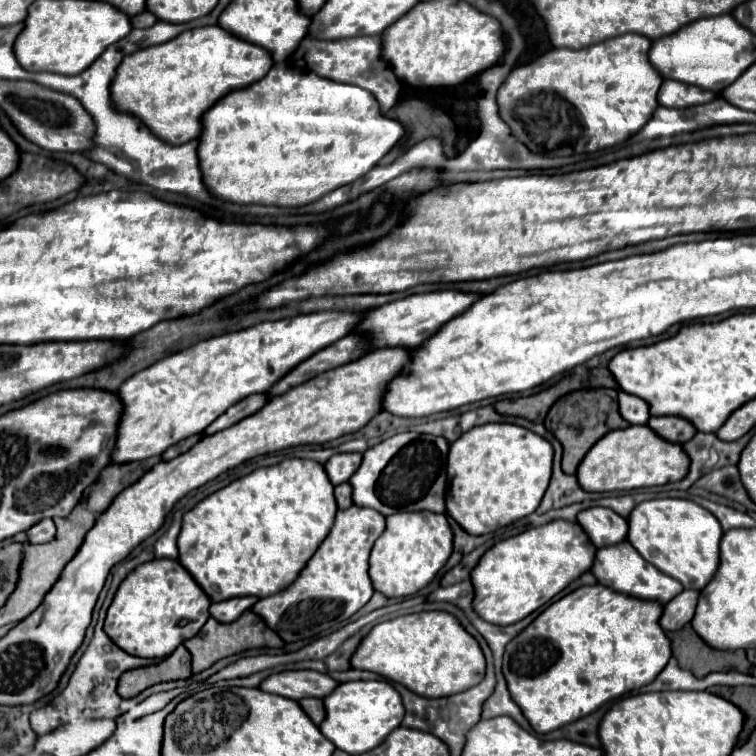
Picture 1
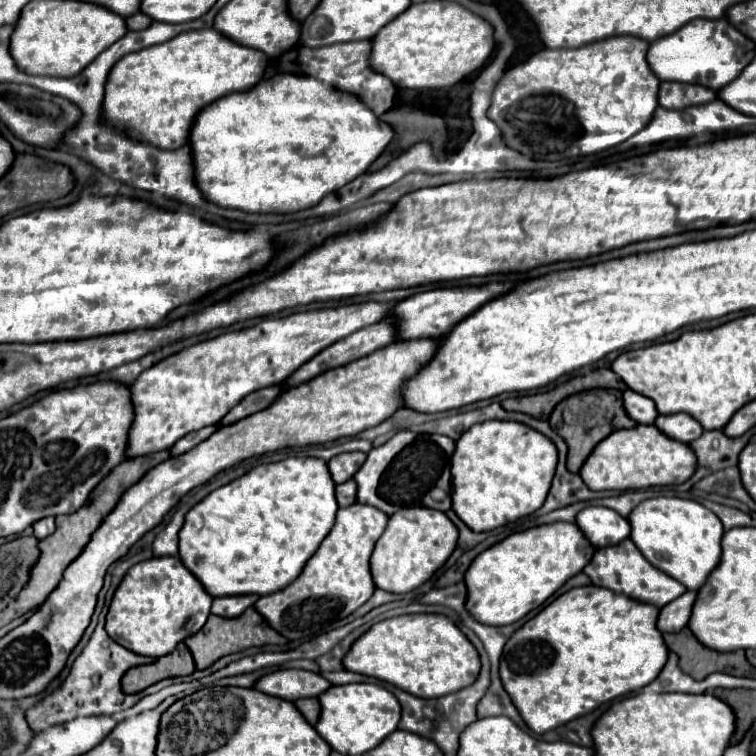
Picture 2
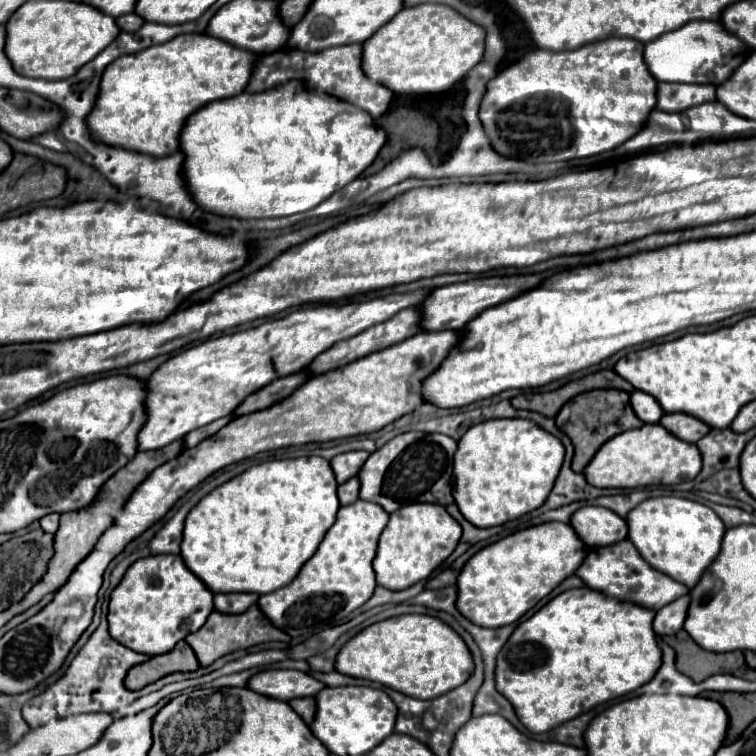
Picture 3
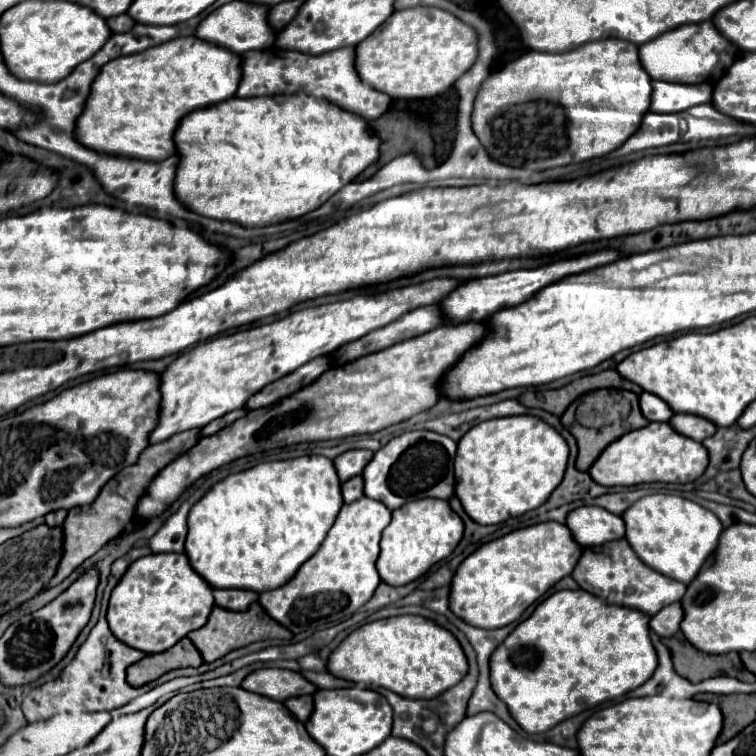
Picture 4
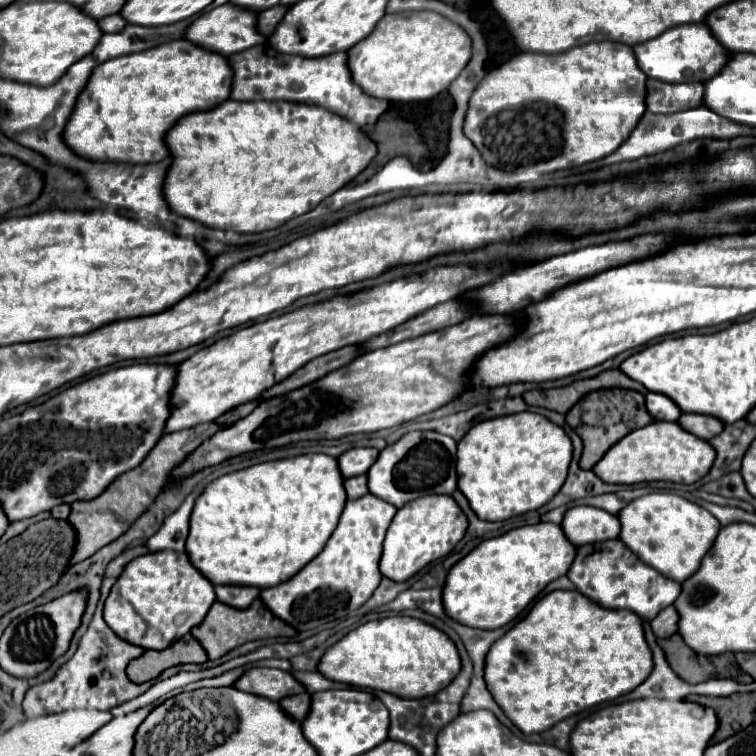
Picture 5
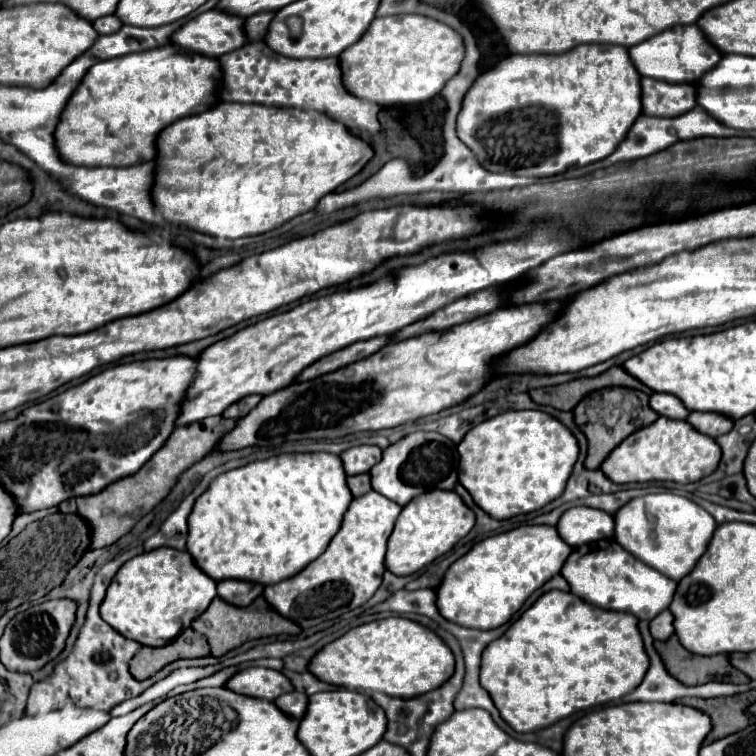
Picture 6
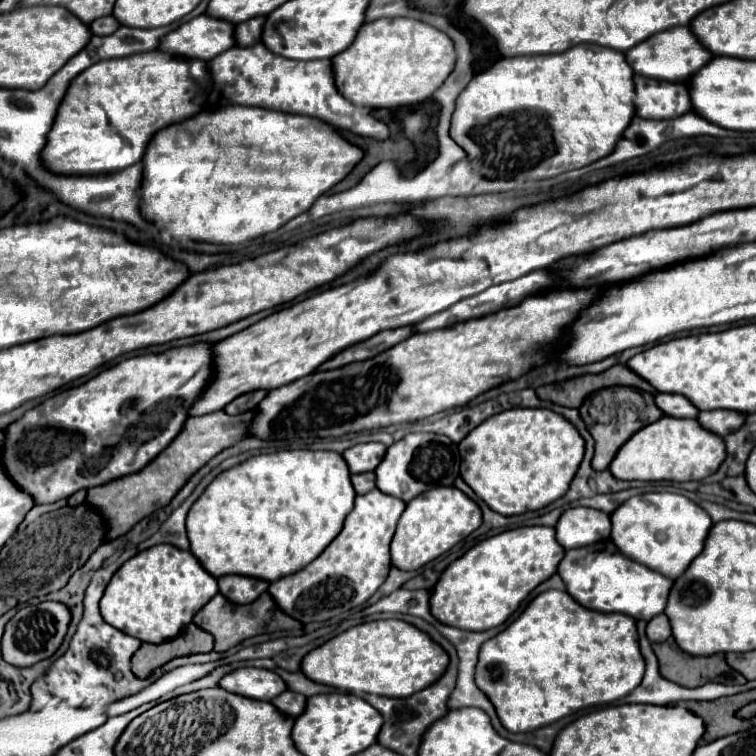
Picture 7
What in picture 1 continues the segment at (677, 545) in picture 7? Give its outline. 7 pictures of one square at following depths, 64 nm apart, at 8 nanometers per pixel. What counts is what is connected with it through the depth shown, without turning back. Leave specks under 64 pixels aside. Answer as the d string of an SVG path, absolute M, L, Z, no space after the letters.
M656 498L640 502L628 516L628 542L660 572L680 580L684 588L702 590L720 562L722 526L706 508L684 498Z

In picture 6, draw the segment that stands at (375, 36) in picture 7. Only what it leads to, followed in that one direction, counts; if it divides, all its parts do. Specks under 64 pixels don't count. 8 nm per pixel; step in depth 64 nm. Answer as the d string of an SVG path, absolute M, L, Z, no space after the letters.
M422 14L376 18L368 32L340 54L348 92L382 106L418 104L434 98L460 70L464 40L448 24Z

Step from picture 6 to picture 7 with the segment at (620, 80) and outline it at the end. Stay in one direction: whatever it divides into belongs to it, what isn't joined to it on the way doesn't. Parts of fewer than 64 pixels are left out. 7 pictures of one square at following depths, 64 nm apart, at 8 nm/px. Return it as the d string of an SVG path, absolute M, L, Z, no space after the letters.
M578 44L564 54L502 58L490 70L474 76L456 100L450 132L482 176L544 180L608 156L634 116L634 70L628 66L624 52Z

